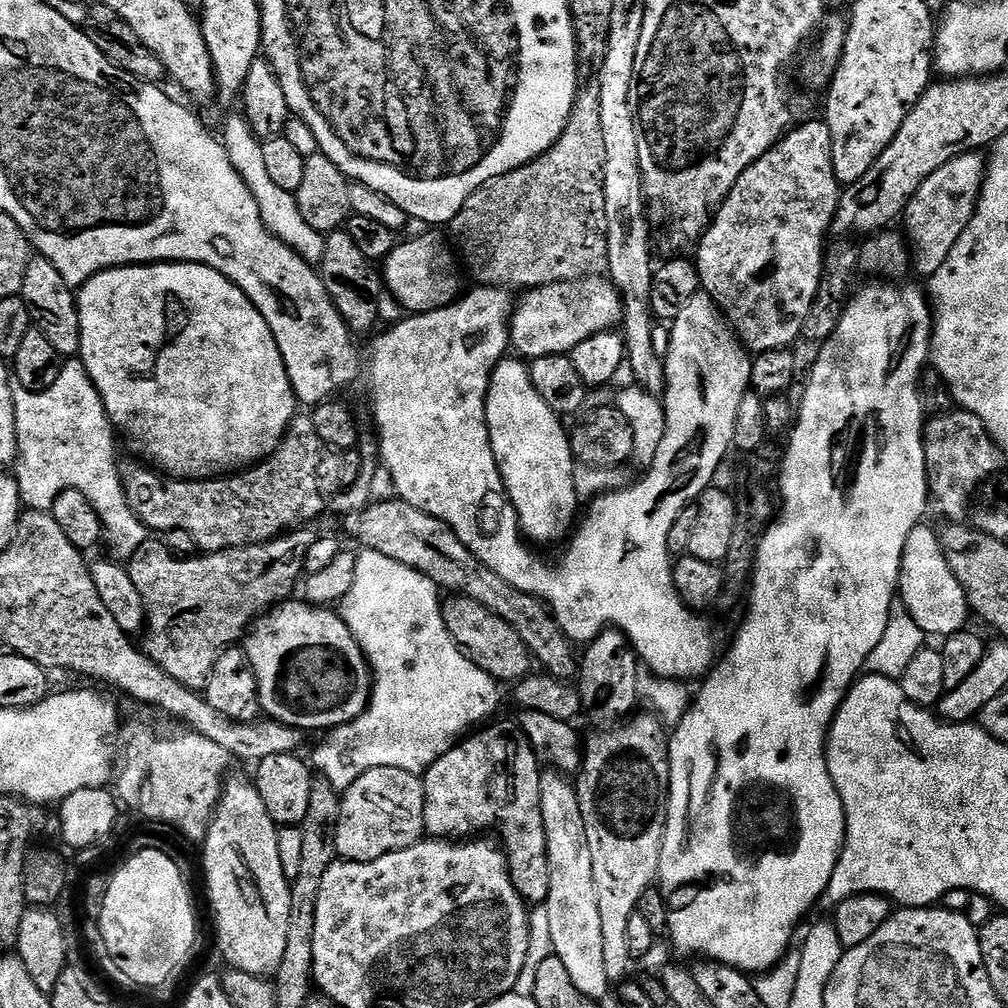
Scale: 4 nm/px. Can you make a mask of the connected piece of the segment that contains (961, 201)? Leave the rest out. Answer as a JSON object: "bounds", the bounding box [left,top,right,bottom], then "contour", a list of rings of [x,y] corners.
{"bounds":[902,151,986,278],"contour":[[[979,151],[963,152],[960,156],[950,158],[946,166],[938,166],[938,170],[934,170],[934,174],[930,174],[930,178],[918,186],[904,208],[902,232],[910,249],[911,267],[921,278],[933,276],[942,270],[942,262],[950,258],[950,250],[954,250],[970,218],[974,218],[985,171],[986,160]]]}

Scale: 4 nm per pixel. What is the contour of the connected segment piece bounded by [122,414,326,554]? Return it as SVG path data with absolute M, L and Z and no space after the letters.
M297 414L292 417L292 425L288 427L284 440L271 457L239 474L221 476L214 480L177 480L140 463L141 465L132 464L129 468L127 465L122 475L128 505L148 529L153 533L157 532L156 534L186 530L186 534L194 538L197 549L207 554L222 552L225 548L247 548L250 544L265 544L267 540L275 540L282 530L292 530L305 522L315 521L312 519L326 504L325 496L318 490L321 455L322 445L314 430L311 415Z

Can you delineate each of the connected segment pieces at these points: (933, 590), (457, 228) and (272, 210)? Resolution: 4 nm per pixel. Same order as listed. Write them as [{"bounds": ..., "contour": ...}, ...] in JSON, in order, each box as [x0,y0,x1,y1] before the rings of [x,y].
[{"bounds":[898,526,970,638],"contour":[[[921,526],[914,529],[910,538],[906,538],[900,563],[898,596],[903,600],[906,610],[910,610],[914,622],[918,622],[920,629],[929,637],[947,638],[956,632],[965,631],[967,624],[964,623],[970,617],[968,596],[958,578],[954,578],[954,570],[950,570],[946,562],[935,527]]]},{"bounds":[452,86,607,290],"contour":[[[580,86],[558,142],[536,160],[474,190],[452,219],[455,251],[463,267],[472,271],[475,283],[486,288],[531,290],[607,273],[605,170],[599,90]]]},{"bounds":[222,112,325,263],"contour":[[[236,112],[227,118],[222,143],[227,150],[231,165],[238,170],[239,176],[246,182],[251,194],[255,196],[255,202],[258,204],[259,213],[262,214],[263,224],[267,226],[268,232],[278,237],[283,244],[290,245],[308,263],[320,263],[325,248],[323,233],[314,230],[306,223],[298,209],[295,195],[279,188],[272,181],[263,160],[262,142],[254,135],[243,113]]]}]

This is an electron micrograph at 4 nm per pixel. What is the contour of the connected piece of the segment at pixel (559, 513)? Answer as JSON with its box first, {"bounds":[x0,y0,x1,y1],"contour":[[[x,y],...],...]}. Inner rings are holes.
{"bounds":[486,358,578,545],"contour":[[[505,358],[492,371],[492,385],[488,387],[486,402],[488,433],[504,488],[520,518],[521,532],[533,545],[556,544],[573,531],[577,519],[578,461],[572,454],[569,433],[560,425],[563,424],[561,417],[538,398],[528,364],[516,360]]]}

